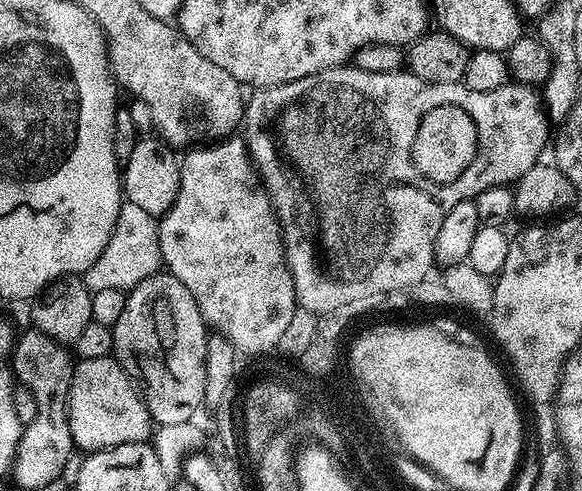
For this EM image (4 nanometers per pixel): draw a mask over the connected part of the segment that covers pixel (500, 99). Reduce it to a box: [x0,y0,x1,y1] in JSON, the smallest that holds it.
[244,66,548,310]

